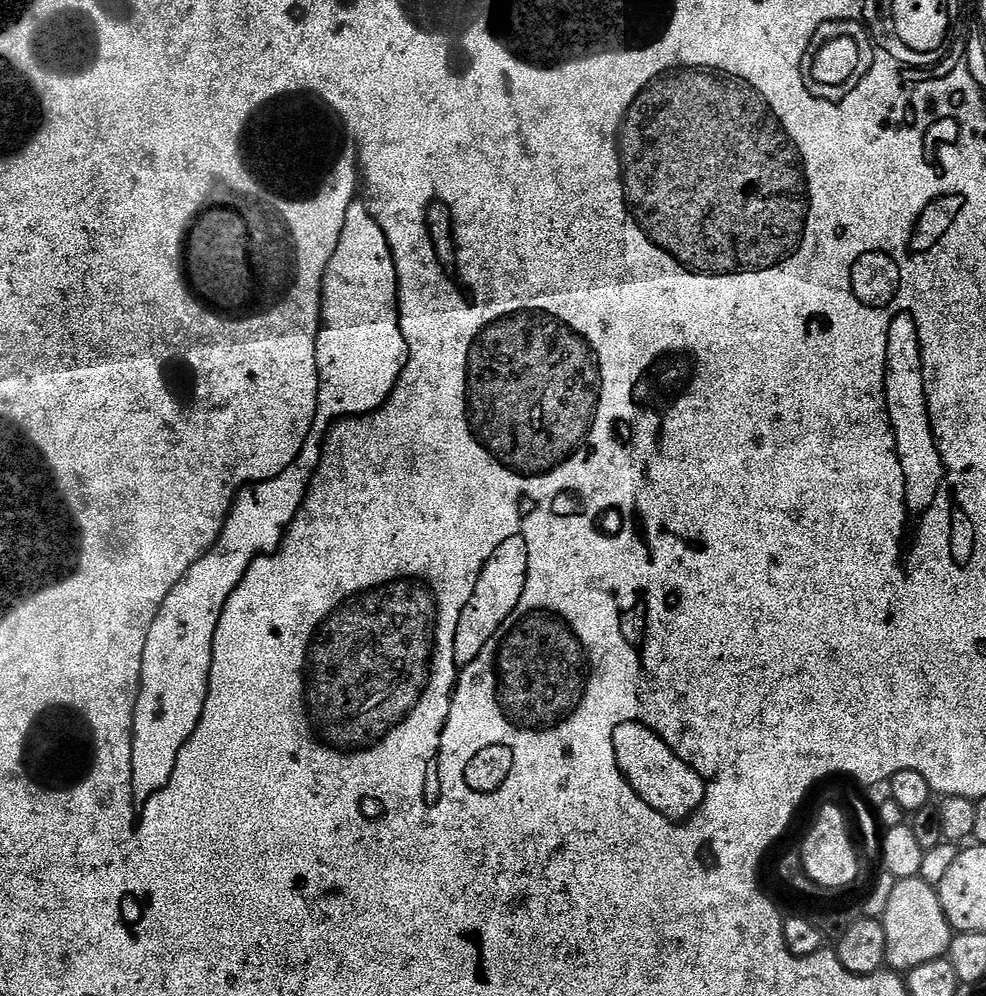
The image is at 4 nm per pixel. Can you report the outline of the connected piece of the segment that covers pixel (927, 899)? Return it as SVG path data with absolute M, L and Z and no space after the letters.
M921 878L897 880L882 917L886 930L886 964L900 974L913 972L922 962L934 962L947 953L954 930L942 910L940 893Z

